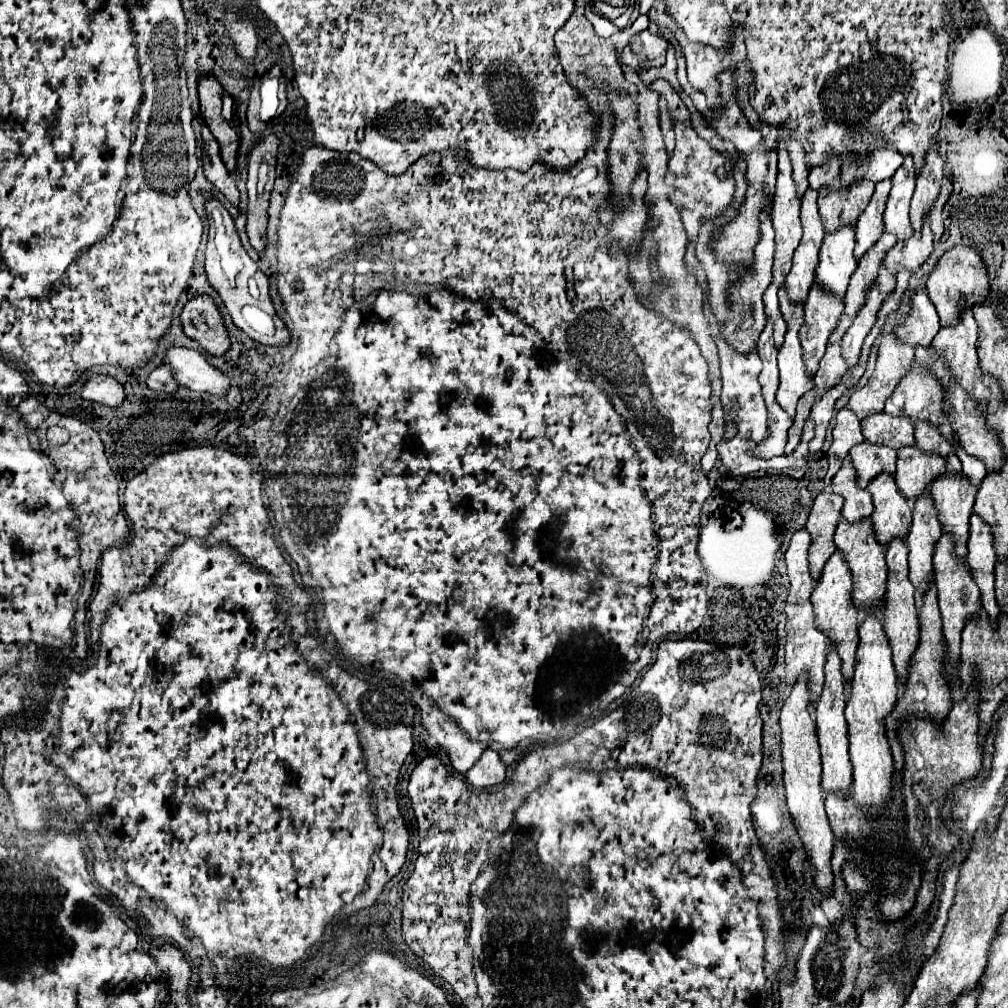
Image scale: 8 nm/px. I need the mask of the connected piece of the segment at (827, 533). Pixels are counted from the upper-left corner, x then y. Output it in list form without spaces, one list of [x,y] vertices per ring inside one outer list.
[[[824,490],[814,500],[812,512],[808,516],[808,534],[812,538],[808,562],[814,580],[820,580],[820,570],[824,570],[824,562],[828,562],[828,558],[836,552],[832,536],[840,522],[842,502],[844,502],[842,496],[834,494],[832,490]]]

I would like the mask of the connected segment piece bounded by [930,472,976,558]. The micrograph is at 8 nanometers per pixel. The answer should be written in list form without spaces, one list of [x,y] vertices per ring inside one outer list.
[[[946,472],[942,478],[930,484],[930,494],[936,510],[940,510],[942,530],[948,530],[956,538],[956,554],[966,558],[970,514],[976,500],[976,488],[962,476]]]

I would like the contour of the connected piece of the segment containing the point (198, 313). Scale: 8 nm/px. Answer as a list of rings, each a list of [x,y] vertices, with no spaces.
[[[196,296],[184,306],[182,328],[212,356],[224,356],[230,350],[224,318],[210,296]]]

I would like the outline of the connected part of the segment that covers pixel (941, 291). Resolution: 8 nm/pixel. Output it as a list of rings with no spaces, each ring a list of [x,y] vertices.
[[[956,246],[938,260],[934,272],[926,282],[926,292],[940,314],[940,324],[956,326],[956,322],[960,322],[958,302],[964,300],[968,308],[974,308],[976,302],[984,302],[984,298],[988,296],[988,286],[990,286],[990,280],[986,276],[986,268],[980,260],[980,254],[976,254],[976,250],[968,246]]]

